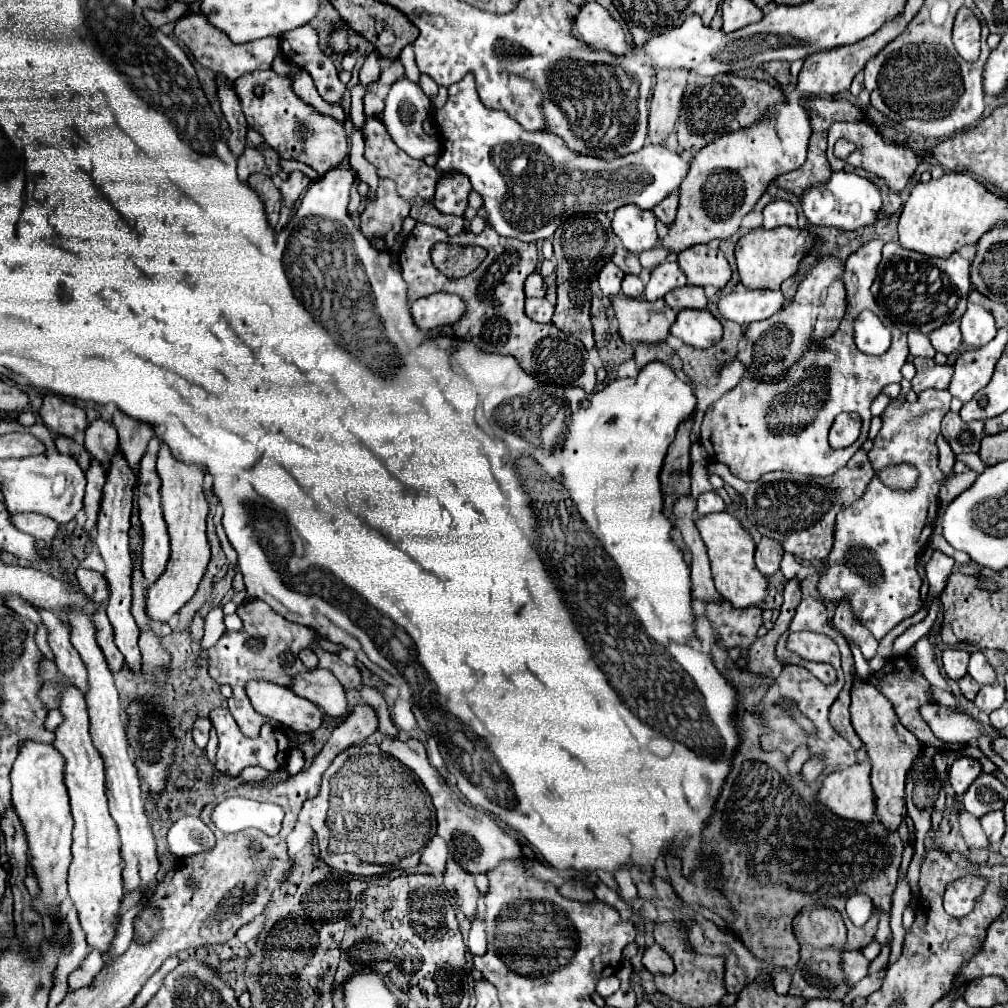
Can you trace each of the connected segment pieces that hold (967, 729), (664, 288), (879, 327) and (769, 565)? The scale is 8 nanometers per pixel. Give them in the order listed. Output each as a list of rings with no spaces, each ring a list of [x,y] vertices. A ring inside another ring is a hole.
[[[925,703],[919,707],[919,713],[931,727],[933,735],[945,745],[971,743],[977,741],[981,735],[989,735],[991,739],[1001,737],[1001,733],[993,725],[985,725],[969,713],[945,707],[941,703]]]
[[[677,261],[661,263],[651,271],[651,279],[645,287],[645,299],[655,301],[655,299],[663,297],[665,293],[669,293],[671,289],[683,287],[685,283],[687,283],[687,277],[681,273]]]
[[[863,311],[855,321],[855,345],[867,355],[881,355],[891,345],[891,331],[875,313]]]
[[[761,537],[761,541],[757,543],[757,551],[755,551],[755,565],[759,571],[763,569],[761,573],[765,577],[773,577],[779,571],[781,557],[783,557],[783,549],[779,547],[779,543],[771,541],[769,537]],[[765,569],[767,569],[767,573],[765,573]]]

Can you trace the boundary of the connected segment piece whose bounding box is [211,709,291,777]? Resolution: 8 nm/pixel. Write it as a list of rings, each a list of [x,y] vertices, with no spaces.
[[[213,709],[213,711],[211,711],[211,723],[213,723],[213,727],[215,727],[215,731],[217,731],[217,737],[219,737],[217,765],[215,765],[215,769],[217,769],[221,775],[225,775],[225,777],[237,777],[241,769],[251,767],[251,765],[265,767],[265,769],[269,769],[269,771],[277,771],[277,769],[281,769],[281,767],[285,767],[287,755],[289,755],[289,749],[291,749],[291,741],[289,741],[289,737],[287,737],[285,731],[281,731],[281,729],[277,729],[277,727],[265,723],[265,725],[261,727],[259,739],[249,739],[249,737],[245,737],[245,735],[239,731],[239,727],[237,727],[233,715],[229,713],[229,709]]]

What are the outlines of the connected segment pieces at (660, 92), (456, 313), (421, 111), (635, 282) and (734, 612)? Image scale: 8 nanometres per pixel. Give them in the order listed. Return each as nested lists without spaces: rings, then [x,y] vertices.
[[[659,71],[649,109],[649,141],[655,145],[665,143],[673,131],[679,115],[679,101],[689,83],[689,73]]]
[[[435,293],[411,303],[411,317],[421,331],[453,325],[463,315],[463,301],[455,295]]]
[[[399,79],[391,85],[389,89],[389,95],[385,99],[385,109],[383,109],[383,115],[381,115],[381,121],[385,123],[389,135],[393,137],[393,141],[397,143],[399,149],[403,149],[409,157],[415,157],[415,159],[423,159],[427,155],[439,155],[443,151],[443,145],[441,145],[441,139],[439,137],[431,137],[431,135],[425,135],[423,129],[421,129],[421,123],[425,121],[425,117],[429,115],[429,97],[421,91],[421,87],[409,79]]]
[[[625,275],[623,279],[623,295],[627,297],[637,297],[643,293],[643,281],[637,275]]]
[[[709,601],[705,603],[705,617],[709,621],[709,625],[719,631],[719,641],[721,641],[721,647],[725,649],[733,649],[737,647],[741,651],[741,657],[747,657],[749,653],[749,647],[753,645],[753,641],[757,639],[757,631],[763,623],[761,619],[761,609],[757,605],[751,605],[747,609],[735,609],[731,607],[727,601]]]

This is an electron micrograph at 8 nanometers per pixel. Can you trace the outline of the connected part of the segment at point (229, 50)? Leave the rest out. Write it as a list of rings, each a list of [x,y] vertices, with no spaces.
[[[189,13],[189,15],[181,17],[175,25],[175,37],[193,53],[195,61],[201,67],[211,69],[215,75],[225,77],[227,83],[235,81],[237,77],[241,77],[245,73],[267,71],[271,67],[273,57],[279,53],[279,39],[277,37],[267,37],[267,39],[235,45],[229,41],[229,37],[225,33],[219,33],[219,29],[211,29],[207,25],[207,19],[201,13]]]

